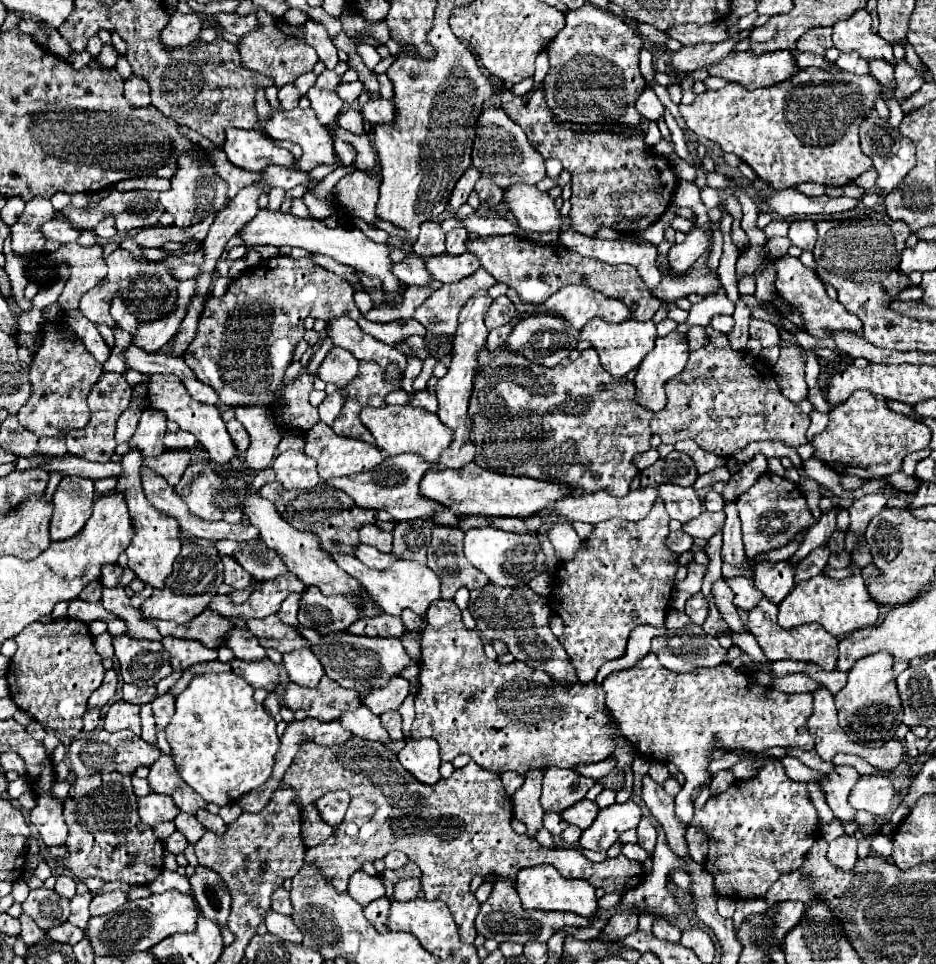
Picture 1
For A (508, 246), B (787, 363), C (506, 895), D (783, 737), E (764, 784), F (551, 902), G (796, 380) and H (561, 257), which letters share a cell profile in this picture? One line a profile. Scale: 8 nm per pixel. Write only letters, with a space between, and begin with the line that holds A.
A H
B G
C
D
E
F

